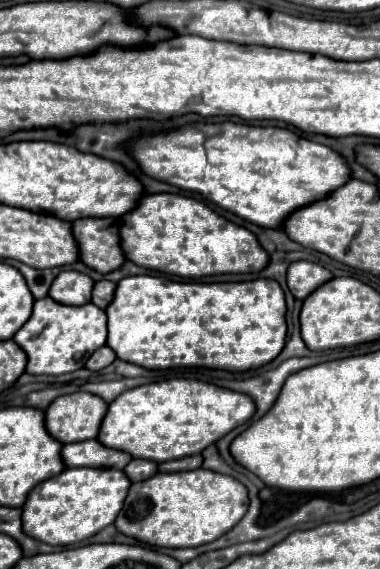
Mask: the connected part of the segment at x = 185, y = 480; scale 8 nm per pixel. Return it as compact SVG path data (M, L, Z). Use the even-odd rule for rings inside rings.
M200 467L194 471L182 471L182 473L156 473L154 477L142 483L132 483L124 509L120 511L114 525L120 533L130 535L138 541L150 543L154 547L172 547L172 549L198 547L198 545L216 541L220 535L228 533L244 517L244 511L248 511L248 489L230 475L222 475L222 473Z

